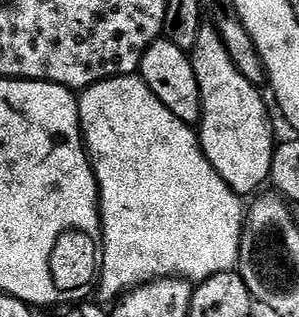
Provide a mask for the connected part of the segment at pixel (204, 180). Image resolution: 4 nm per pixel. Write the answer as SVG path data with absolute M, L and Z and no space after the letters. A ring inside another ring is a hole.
M136 74L115 76L109 80L100 80L96 84L91 84L89 88L83 89L79 93L78 103L80 105L80 132L84 136L84 146L88 149L88 158L92 161L96 185L100 187L102 255L98 260L98 289L100 288L101 296L99 299L101 301L119 301L125 292L130 292L133 288L141 288L151 280L179 278L189 282L199 282L214 274L233 271L240 258L240 236L244 232L246 204L230 186L226 186L226 182L218 174L218 170L214 170L214 166L210 166L200 145L200 137L194 131L193 125L184 124L178 118L174 118L174 114L170 114L170 110L166 110L166 106L162 106L162 102L158 102L158 98L154 98L150 86L146 86L146 82Z

